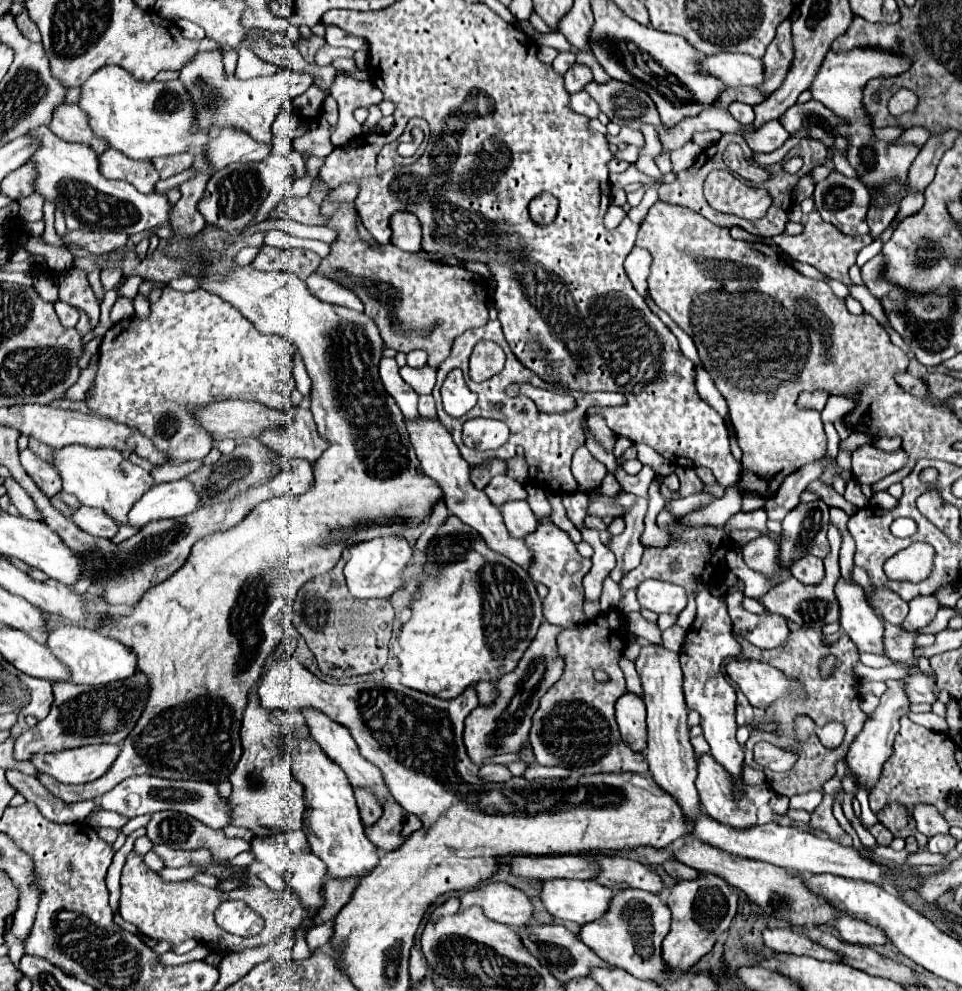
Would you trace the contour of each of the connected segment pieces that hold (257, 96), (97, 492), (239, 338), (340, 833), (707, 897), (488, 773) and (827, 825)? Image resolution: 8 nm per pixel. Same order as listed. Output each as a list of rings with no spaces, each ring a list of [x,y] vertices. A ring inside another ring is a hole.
[[[221,49],[197,53],[181,69],[181,81],[185,81],[185,89],[189,89],[189,95],[197,101],[197,109],[201,109],[201,125],[213,125],[213,129],[221,129],[225,125],[241,127],[249,135],[257,137],[257,141],[265,143],[271,143],[271,123],[281,105],[295,95],[303,95],[313,85],[313,77],[309,73],[295,73],[289,69],[281,69],[271,77],[257,77],[249,81],[225,77]]]
[[[69,445],[65,449],[57,449],[55,451],[55,459],[51,463],[61,473],[63,491],[75,495],[81,505],[103,509],[117,525],[127,525],[127,513],[131,511],[133,503],[137,503],[143,497],[143,493],[149,491],[155,485],[155,481],[153,481],[153,477],[151,477],[149,471],[133,465],[127,457],[123,457],[121,453],[111,451],[111,449],[85,449],[85,447],[79,447],[79,445]]]
[[[165,287],[159,301],[151,303],[151,313],[149,313],[147,319],[139,319],[139,317],[133,315],[133,317],[121,319],[119,323],[115,323],[105,333],[103,343],[99,347],[99,365],[97,365],[97,375],[95,375],[93,397],[87,399],[87,405],[101,417],[113,419],[117,423],[125,423],[133,429],[141,429],[141,433],[145,433],[145,437],[149,437],[157,445],[157,449],[169,453],[169,457],[173,457],[175,461],[193,461],[193,459],[203,459],[213,447],[211,433],[207,433],[205,429],[201,431],[201,425],[193,417],[195,407],[209,405],[209,403],[215,403],[215,401],[223,401],[223,399],[243,399],[243,401],[257,401],[265,407],[285,411],[289,407],[289,397],[291,397],[295,387],[297,387],[297,383],[295,383],[295,377],[291,373],[291,343],[289,341],[285,341],[283,337],[277,337],[277,335],[259,333],[251,325],[251,321],[247,321],[237,309],[233,309],[233,305],[229,305],[227,301],[221,301],[221,297],[217,297],[217,295],[205,293],[203,289],[195,289],[191,293],[181,293],[181,291],[175,291],[171,287]]]
[[[311,737],[305,741],[295,741],[295,745],[291,745],[289,741],[283,741],[281,747],[285,751],[285,757],[293,765],[295,777],[301,779],[301,783],[305,785],[305,807],[307,809],[305,809],[303,833],[307,835],[313,855],[317,855],[327,865],[327,875],[333,879],[349,879],[349,877],[369,875],[379,865],[377,847],[373,843],[369,843],[369,839],[365,837],[365,827],[361,825],[361,819],[359,819],[359,809],[355,803],[353,789],[351,789],[345,773],[341,771],[341,767],[333,765],[333,761],[329,761],[329,757],[325,757],[325,753],[321,753],[319,745]]]
[[[701,871],[697,879],[679,881],[667,899],[671,909],[671,931],[663,941],[663,957],[671,969],[689,969],[709,953],[721,933],[725,933],[737,913],[739,895],[725,879]]]
[[[483,765],[479,769],[479,777],[483,781],[495,783],[495,781],[509,781],[511,773],[509,773],[509,769],[505,765]]]
[[[825,795],[823,801],[819,803],[819,807],[811,813],[809,825],[811,825],[813,829],[825,831],[831,839],[841,841],[843,835],[845,835],[845,831],[839,827],[837,819],[833,817],[833,801],[835,801],[835,795]]]

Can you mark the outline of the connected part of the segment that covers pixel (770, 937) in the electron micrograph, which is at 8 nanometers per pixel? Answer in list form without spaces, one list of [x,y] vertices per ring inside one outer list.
[[[789,927],[767,929],[763,931],[763,939],[765,939],[765,945],[777,953],[807,955],[807,957],[815,957],[821,961],[837,961],[837,963],[841,961],[841,957],[837,957],[837,953],[833,953],[831,949],[819,945],[817,941],[811,941],[805,933],[797,933]]]

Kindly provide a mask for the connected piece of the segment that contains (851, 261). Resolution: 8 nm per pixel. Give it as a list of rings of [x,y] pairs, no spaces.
[[[814,210],[803,219],[803,233],[799,235],[789,235],[789,233],[781,233],[775,235],[773,241],[779,245],[779,249],[793,261],[803,261],[813,265],[819,273],[824,274],[829,279],[838,280],[845,285],[853,285],[849,279],[849,269],[855,265],[857,254],[865,245],[873,243],[871,235],[857,235],[857,237],[849,237],[841,233],[834,225],[824,222],[819,213]]]

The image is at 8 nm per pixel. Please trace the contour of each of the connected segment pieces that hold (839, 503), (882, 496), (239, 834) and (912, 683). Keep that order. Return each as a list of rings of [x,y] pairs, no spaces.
[[[813,481],[813,483],[809,485],[809,491],[821,495],[821,499],[823,499],[829,507],[839,507],[839,509],[843,509],[849,517],[851,517],[853,513],[857,513],[857,507],[855,507],[853,503],[845,501],[845,497],[839,495],[833,487],[827,487],[827,485],[821,485],[819,481]]]
[[[879,491],[879,493],[873,493],[871,501],[869,501],[873,507],[881,507],[881,509],[893,509],[897,505],[897,499],[891,497],[887,491]]]
[[[227,825],[227,827],[225,827],[225,835],[231,837],[231,839],[245,839],[245,841],[249,841],[249,843],[251,843],[251,839],[253,839],[253,831],[249,831],[249,829],[245,829],[245,827],[233,827],[233,825]]]
[[[925,675],[905,677],[905,693],[911,703],[935,703],[933,687],[935,683]]]

